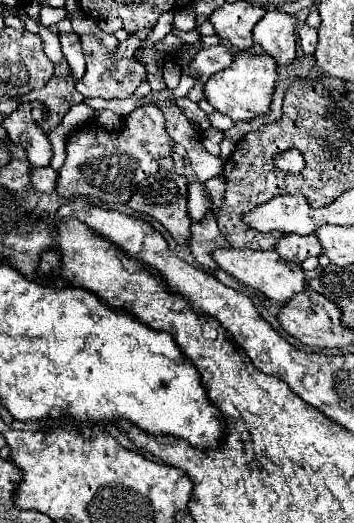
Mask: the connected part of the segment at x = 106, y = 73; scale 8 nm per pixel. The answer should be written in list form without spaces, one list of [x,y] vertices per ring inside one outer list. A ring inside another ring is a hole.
[[[86,33],[80,35],[82,41],[82,49],[84,49],[84,57],[86,57],[86,73],[80,79],[80,85],[76,83],[76,89],[84,95],[84,97],[102,97],[102,99],[124,99],[130,97],[134,93],[134,89],[146,79],[146,69],[140,61],[136,61],[134,57],[122,57],[118,55],[118,51],[108,51],[104,47],[104,43],[100,41],[100,37]]]

